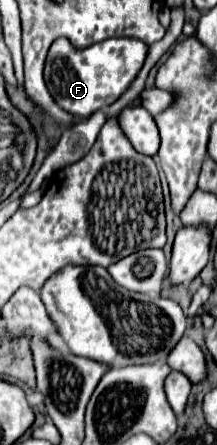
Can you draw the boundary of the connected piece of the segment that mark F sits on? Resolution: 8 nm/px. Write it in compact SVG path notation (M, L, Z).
M66 37L52 43L44 67L44 81L54 101L68 113L90 117L94 111L112 105L136 79L144 65L148 47L138 39L106 39L88 49L76 49Z

